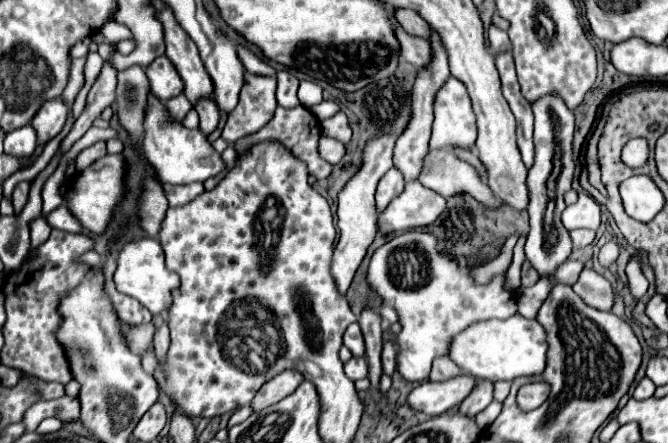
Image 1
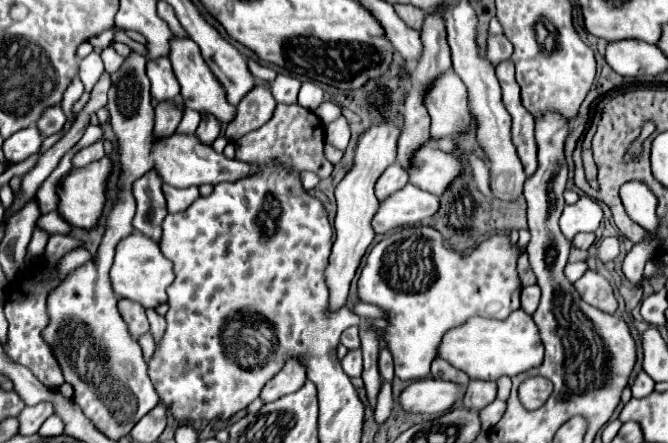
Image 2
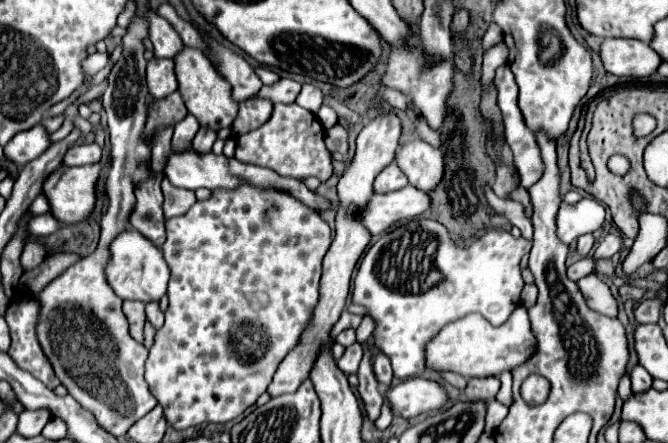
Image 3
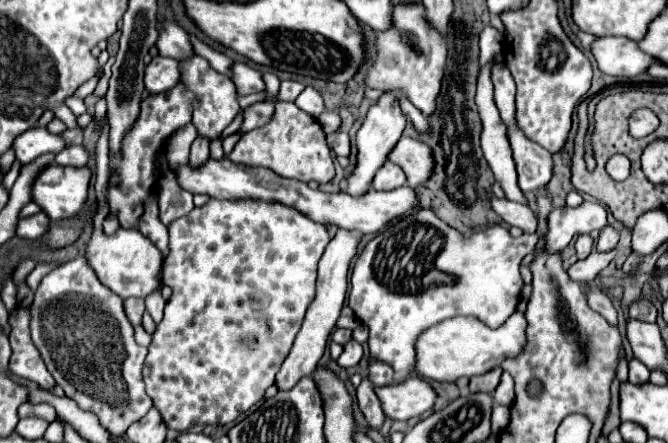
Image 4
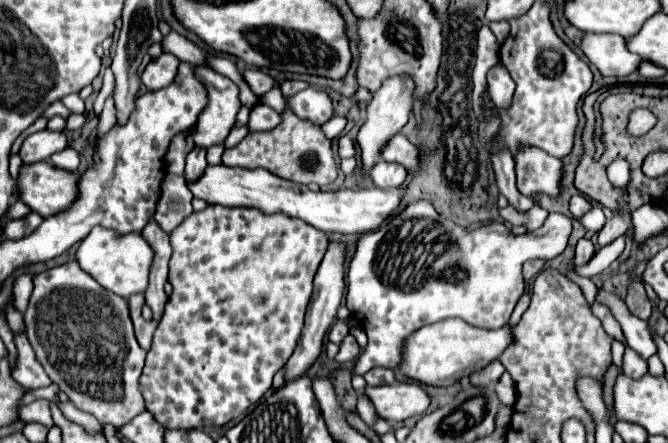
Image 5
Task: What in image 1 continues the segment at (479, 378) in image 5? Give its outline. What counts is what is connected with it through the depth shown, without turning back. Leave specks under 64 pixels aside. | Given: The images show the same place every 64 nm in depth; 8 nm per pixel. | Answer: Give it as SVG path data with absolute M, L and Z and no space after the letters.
M476 380L476 386L468 394L468 400L460 404L460 412L466 416L476 416L494 400L494 384L488 380Z

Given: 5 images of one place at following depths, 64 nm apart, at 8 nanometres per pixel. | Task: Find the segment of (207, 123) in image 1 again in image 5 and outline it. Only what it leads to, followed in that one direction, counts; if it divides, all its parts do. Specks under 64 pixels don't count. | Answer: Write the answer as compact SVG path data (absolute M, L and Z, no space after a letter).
M194 148L188 158L186 158L186 170L184 170L184 180L190 184L190 182L196 182L204 170L206 170L206 150L204 148Z

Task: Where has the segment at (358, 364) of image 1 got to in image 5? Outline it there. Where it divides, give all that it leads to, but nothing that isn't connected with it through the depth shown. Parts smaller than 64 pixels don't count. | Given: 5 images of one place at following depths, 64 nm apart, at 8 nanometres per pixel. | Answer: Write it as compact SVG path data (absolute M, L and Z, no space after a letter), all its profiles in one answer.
M348 334L342 344L340 344L340 350L336 354L336 362L338 364L344 364L344 362L354 362L356 360L356 354L360 354L360 348L358 348L358 342L352 334Z

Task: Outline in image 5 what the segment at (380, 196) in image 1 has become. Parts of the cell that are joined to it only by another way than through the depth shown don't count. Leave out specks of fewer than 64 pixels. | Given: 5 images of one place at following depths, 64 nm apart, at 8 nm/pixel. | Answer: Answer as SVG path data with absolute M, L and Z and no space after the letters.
M378 160L370 172L370 178L374 180L376 188L382 188L382 190L398 188L398 186L402 186L402 182L406 178L406 168L402 164L396 164L396 162Z

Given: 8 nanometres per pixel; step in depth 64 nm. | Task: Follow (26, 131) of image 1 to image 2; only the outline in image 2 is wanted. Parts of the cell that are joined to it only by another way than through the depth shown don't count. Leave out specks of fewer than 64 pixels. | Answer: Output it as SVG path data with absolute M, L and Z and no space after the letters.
M36 126L32 128L24 128L16 134L12 134L6 142L4 142L4 156L6 160L10 160L12 164L18 164L26 158L30 158L32 154L38 154L40 152L40 146L42 146L42 134Z

